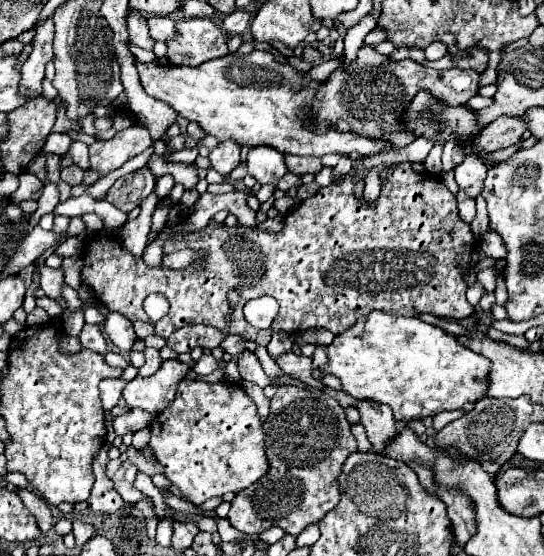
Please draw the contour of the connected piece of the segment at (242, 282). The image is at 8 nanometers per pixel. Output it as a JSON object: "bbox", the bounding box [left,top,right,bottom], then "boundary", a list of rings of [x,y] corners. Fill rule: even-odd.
{"bbox":[80,160,476,346],"boundary":[[[356,160],[354,178],[348,174],[342,182],[320,188],[316,196],[304,200],[286,218],[284,228],[280,232],[268,232],[258,226],[250,228],[242,224],[228,228],[218,222],[208,222],[208,226],[202,228],[200,232],[168,236],[168,240],[162,246],[164,254],[172,254],[184,248],[204,252],[204,262],[190,264],[184,270],[172,270],[166,266],[152,268],[142,260],[142,256],[134,256],[130,250],[126,250],[118,238],[102,236],[102,232],[94,232],[92,236],[84,240],[84,246],[82,246],[84,268],[80,272],[80,282],[88,284],[94,296],[110,312],[120,312],[128,320],[150,322],[150,318],[146,316],[142,308],[142,302],[152,292],[166,296],[170,302],[170,314],[158,322],[152,322],[154,334],[160,338],[168,338],[174,330],[186,324],[208,324],[218,328],[224,334],[238,334],[244,340],[252,340],[258,346],[266,346],[270,342],[272,330],[304,332],[310,328],[326,328],[332,334],[342,334],[342,330],[346,330],[358,318],[374,310],[382,310],[398,316],[418,316],[422,312],[428,312],[428,314],[450,318],[450,320],[468,318],[474,312],[474,306],[468,304],[466,300],[468,284],[464,282],[464,268],[468,268],[470,264],[470,254],[476,246],[476,236],[472,228],[460,220],[456,210],[456,196],[438,178],[432,178],[432,176],[426,178],[422,172],[416,172],[410,162],[404,162],[390,168],[386,186],[382,186],[382,194],[378,196],[378,204],[362,206],[354,196],[354,186],[362,176],[364,176],[364,164],[362,160]],[[230,290],[252,292],[252,294],[242,294],[242,298],[234,306],[232,320],[228,320]],[[264,294],[274,296],[280,304],[280,312],[272,322],[272,330],[252,328],[246,322],[242,312],[246,302],[253,298],[260,298]]]}

